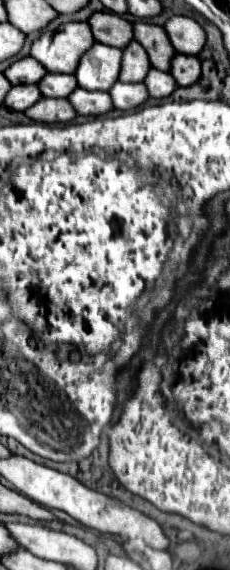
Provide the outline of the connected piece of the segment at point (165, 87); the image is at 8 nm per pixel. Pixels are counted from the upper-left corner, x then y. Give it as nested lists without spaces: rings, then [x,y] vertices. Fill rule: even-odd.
[[[153,68],[145,78],[145,86],[151,98],[167,98],[177,88],[177,82],[169,72],[161,72]]]

